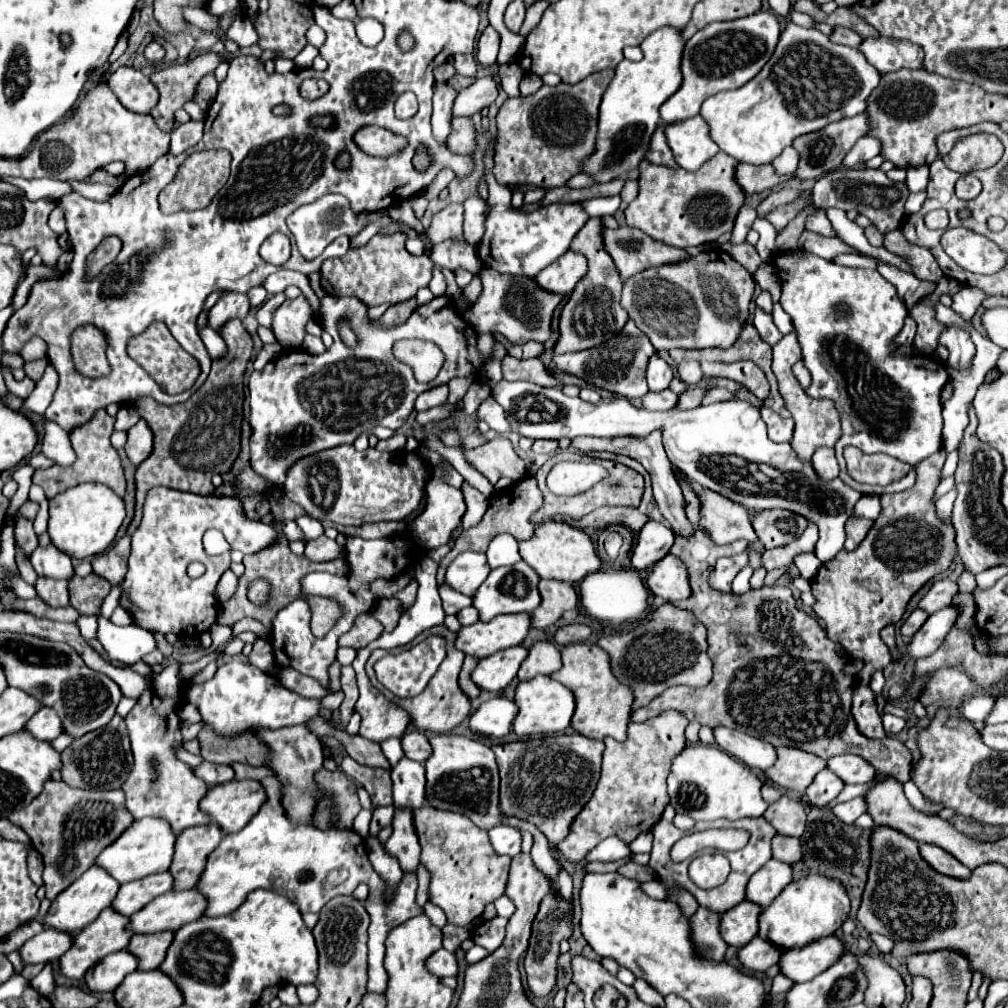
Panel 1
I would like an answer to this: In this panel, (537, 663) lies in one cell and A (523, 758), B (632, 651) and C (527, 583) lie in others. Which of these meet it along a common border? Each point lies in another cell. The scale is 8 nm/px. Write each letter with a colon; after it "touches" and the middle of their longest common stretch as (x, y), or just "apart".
A: apart
B: apart
C: apart

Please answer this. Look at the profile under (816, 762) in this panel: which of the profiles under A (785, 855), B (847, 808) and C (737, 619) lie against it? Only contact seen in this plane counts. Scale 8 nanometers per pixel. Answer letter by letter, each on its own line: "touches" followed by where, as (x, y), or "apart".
A: apart
B: apart
C: touches (803, 750)

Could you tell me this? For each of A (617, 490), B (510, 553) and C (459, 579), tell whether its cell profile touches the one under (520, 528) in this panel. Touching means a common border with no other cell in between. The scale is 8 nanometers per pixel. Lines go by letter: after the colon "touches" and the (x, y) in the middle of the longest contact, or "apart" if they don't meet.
A: touches (542, 501)
B: touches (498, 534)
C: touches (457, 556)

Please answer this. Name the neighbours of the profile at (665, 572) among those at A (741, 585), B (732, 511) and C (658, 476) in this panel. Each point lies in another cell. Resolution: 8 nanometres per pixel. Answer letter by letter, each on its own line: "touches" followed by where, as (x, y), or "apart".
A: apart
B: apart
C: apart

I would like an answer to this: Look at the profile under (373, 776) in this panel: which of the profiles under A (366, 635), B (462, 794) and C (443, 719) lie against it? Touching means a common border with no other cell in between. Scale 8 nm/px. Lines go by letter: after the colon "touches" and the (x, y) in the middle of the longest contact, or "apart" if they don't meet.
A: apart
B: apart
C: apart

